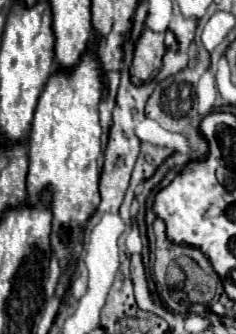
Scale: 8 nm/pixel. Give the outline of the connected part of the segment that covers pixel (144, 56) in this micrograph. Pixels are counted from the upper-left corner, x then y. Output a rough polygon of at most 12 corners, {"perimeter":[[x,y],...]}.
{"perimeter":[[144,29],[132,75],[152,81],[166,53],[164,33]]}

